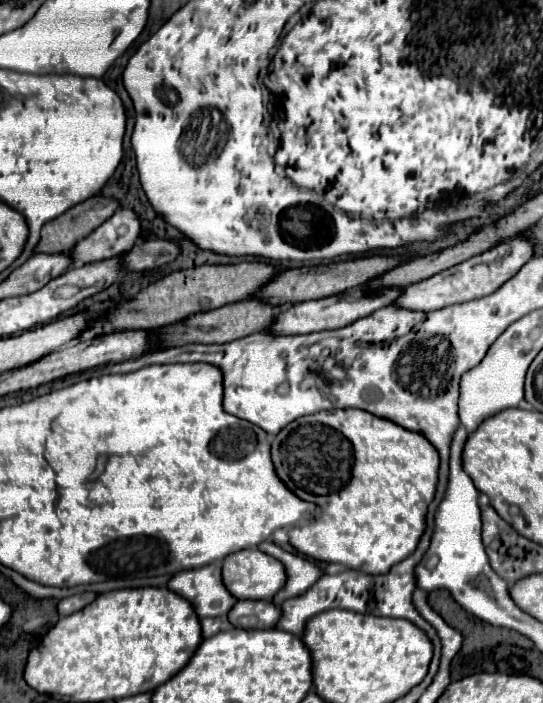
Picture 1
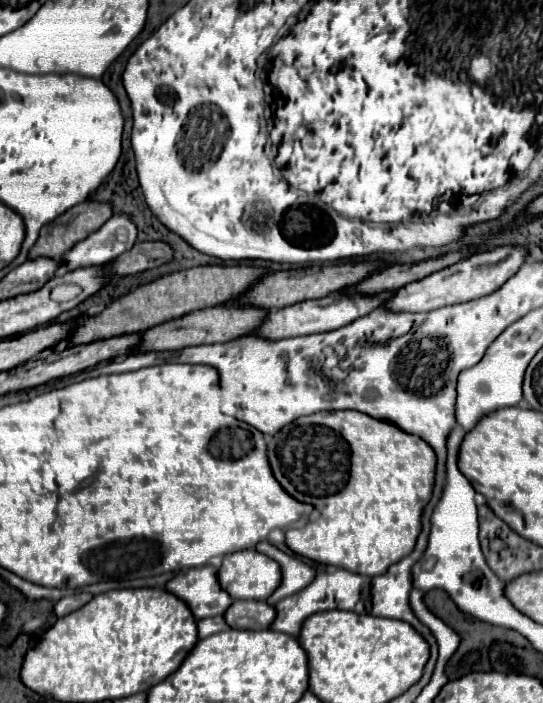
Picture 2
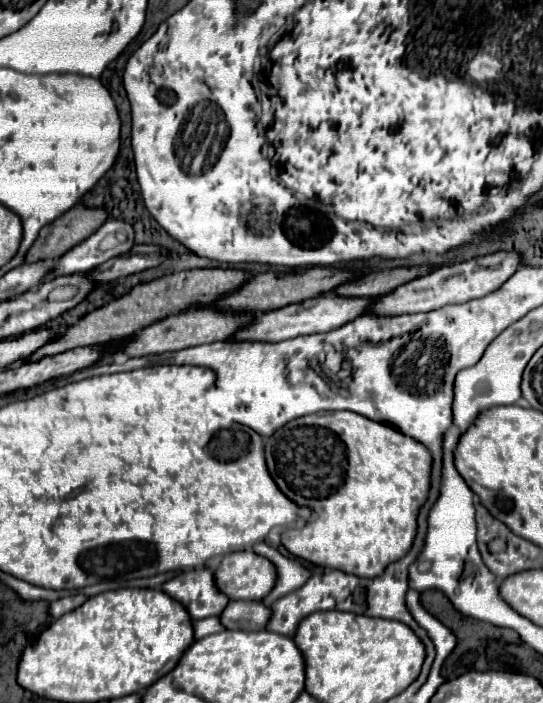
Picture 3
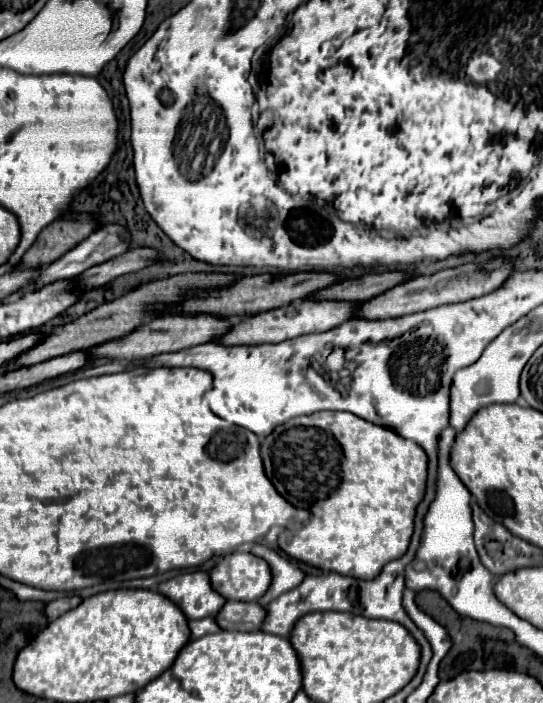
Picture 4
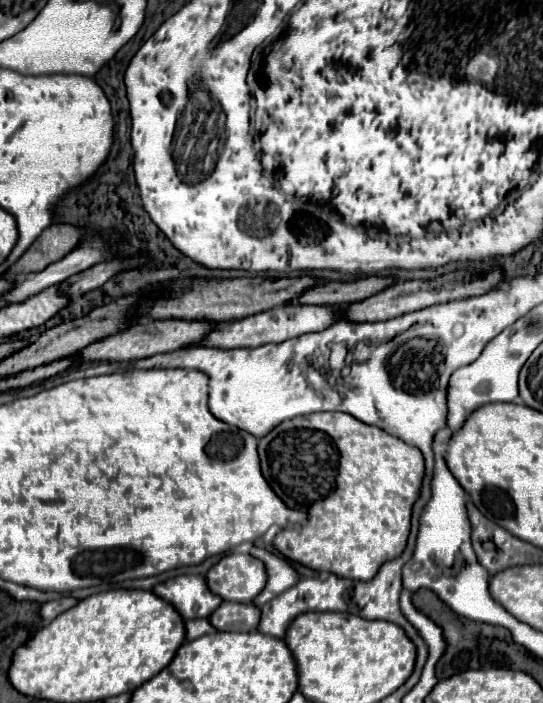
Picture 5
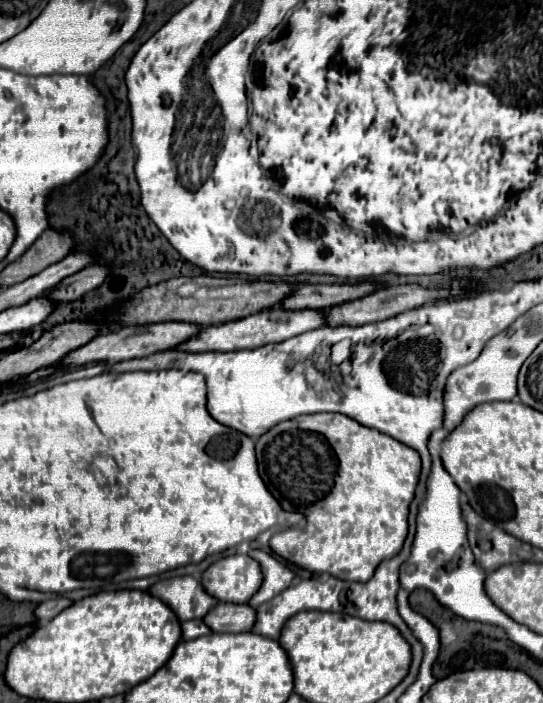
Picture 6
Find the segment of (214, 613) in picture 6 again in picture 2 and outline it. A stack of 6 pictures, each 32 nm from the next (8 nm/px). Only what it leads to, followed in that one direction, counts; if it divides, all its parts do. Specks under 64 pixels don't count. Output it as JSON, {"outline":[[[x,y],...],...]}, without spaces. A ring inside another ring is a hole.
{"outline":[[[236,600],[224,612],[224,620],[230,628],[240,630],[264,630],[272,624],[276,610],[258,600]]]}

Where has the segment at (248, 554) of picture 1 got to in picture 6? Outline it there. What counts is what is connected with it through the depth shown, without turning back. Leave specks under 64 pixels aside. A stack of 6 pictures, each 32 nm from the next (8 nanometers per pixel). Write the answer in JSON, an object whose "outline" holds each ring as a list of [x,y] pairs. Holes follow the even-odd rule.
{"outline":[[[232,554],[216,560],[202,572],[204,590],[220,600],[232,604],[246,604],[260,588],[262,572],[256,560],[246,554]]]}

